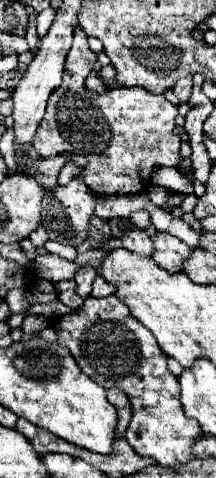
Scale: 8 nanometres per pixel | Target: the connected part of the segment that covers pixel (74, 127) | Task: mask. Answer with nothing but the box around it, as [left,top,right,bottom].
[34,27,180,195]

